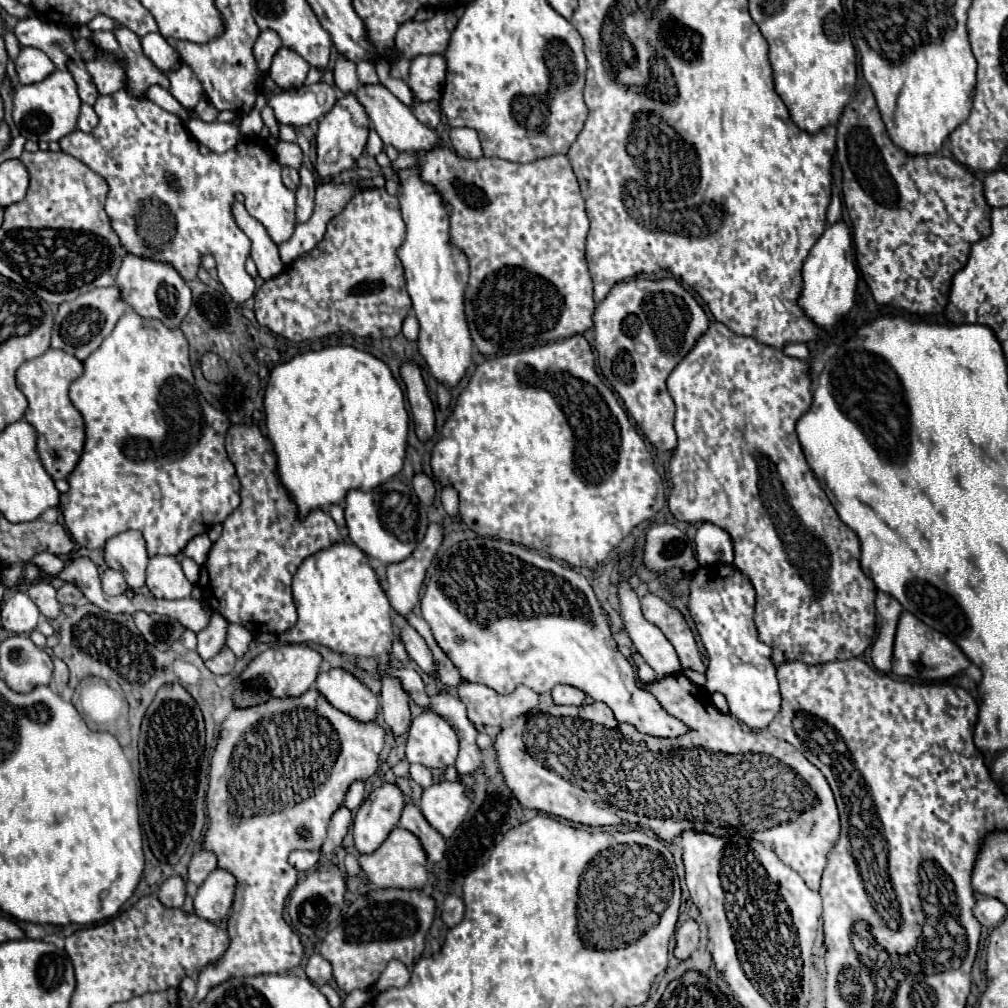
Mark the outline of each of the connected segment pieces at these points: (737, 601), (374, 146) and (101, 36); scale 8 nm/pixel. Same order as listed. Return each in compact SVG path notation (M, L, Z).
M723 563L699 567L689 581L687 607L709 657L705 689L709 693L725 695L733 717L755 731L765 729L781 709L781 693L775 677L775 663L771 659L771 647L759 639L753 621L755 589L747 575L733 565Z
M371 129L371 133L369 133L369 141L367 141L367 153L371 155L371 157L375 157L375 155L379 155L383 151L383 141L379 139L379 135Z
M95 31L93 33L93 43L99 45L101 49L109 49L109 51L119 51L119 43L115 39L115 35L111 31Z

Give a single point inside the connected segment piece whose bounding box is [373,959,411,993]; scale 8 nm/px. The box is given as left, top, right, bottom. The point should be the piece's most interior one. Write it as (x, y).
(396, 975)

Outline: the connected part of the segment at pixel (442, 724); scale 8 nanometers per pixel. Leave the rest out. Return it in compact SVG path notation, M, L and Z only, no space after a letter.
M423 711L419 717L413 719L407 739L407 761L409 763L421 763L429 769L445 769L447 765L453 765L459 751L459 739L453 727L435 711Z

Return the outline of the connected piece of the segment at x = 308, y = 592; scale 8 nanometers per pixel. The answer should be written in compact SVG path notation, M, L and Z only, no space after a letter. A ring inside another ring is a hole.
M339 541L309 555L293 577L293 601L299 621L287 631L287 641L317 643L355 657L389 655L393 645L391 605L375 569L367 563L367 555L359 547Z

